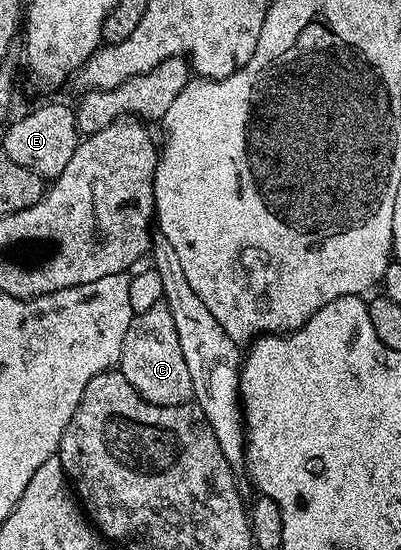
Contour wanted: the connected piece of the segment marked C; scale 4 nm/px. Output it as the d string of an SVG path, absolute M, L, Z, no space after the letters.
M166 304L132 315L118 369L150 404L182 406L192 398L190 368L186 368L186 356L182 356L182 344L178 344L178 331L174 329L174 320Z

